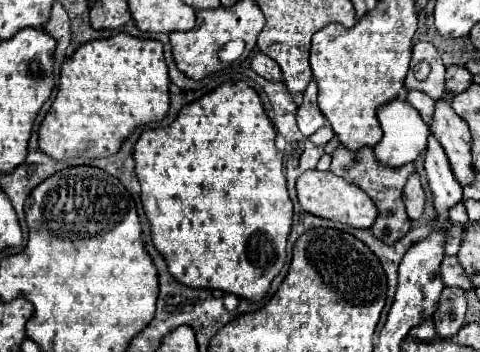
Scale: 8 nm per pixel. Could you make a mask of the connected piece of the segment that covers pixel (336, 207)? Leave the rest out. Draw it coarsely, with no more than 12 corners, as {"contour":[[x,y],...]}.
{"contour":[[320,170],[296,180],[314,216],[370,228],[376,206],[356,184]]}

